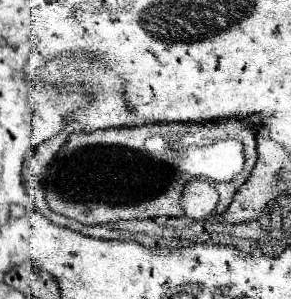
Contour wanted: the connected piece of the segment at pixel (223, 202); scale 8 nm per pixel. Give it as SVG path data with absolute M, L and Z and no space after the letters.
M222 119L222 121L196 123L196 125L154 123L154 125L140 125L140 127L98 129L92 133L76 133L68 137L68 141L58 151L58 155L54 157L44 177L44 191L46 191L46 203L52 211L54 211L54 193L58 193L60 197L66 197L66 201L82 209L82 213L74 211L74 213L62 213L62 215L76 219L84 225L102 225L102 223L116 223L118 219L156 219L162 215L182 217L184 211L180 207L180 197L182 197L184 185L194 179L202 179L202 181L208 181L218 191L220 201L214 213L220 215L228 209L236 189L248 179L254 165L256 165L254 125L240 119Z

